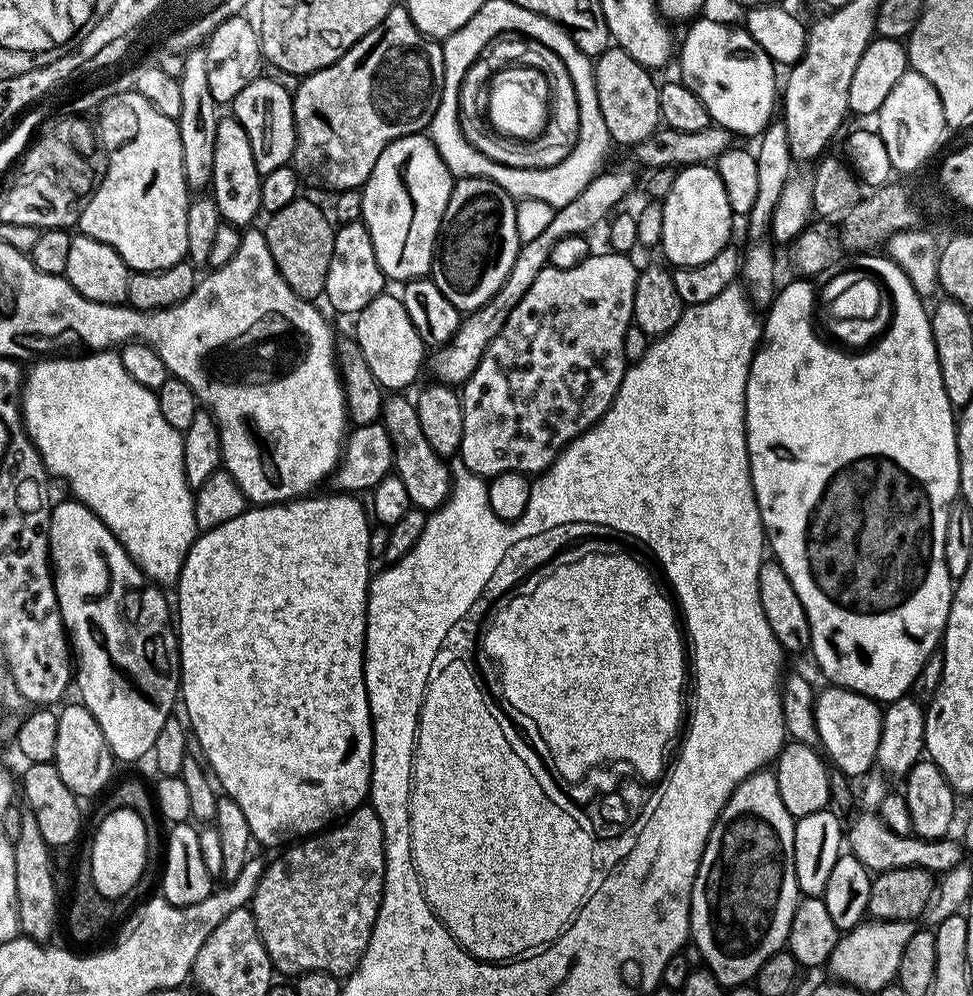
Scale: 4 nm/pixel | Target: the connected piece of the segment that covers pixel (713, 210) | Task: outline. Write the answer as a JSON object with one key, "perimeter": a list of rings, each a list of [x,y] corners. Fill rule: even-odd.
{"perimeter":[[[691,164],[688,168],[679,169],[662,203],[664,209],[659,247],[664,248],[669,265],[691,270],[710,262],[723,248],[729,247],[734,217],[730,210],[730,198],[726,198],[726,186],[722,186],[722,178],[715,167]]]}

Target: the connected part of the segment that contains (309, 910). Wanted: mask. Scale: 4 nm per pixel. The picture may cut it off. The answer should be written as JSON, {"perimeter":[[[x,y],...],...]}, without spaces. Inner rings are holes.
{"perimeter":[[[371,806],[355,808],[339,822],[333,823],[327,830],[285,847],[280,854],[281,856],[273,864],[269,863],[265,867],[262,878],[258,882],[258,890],[254,890],[250,905],[254,914],[254,922],[258,926],[258,934],[262,938],[262,946],[266,946],[266,954],[270,958],[273,969],[277,973],[285,972],[288,975],[285,977],[288,978],[296,978],[306,972],[329,972],[330,975],[337,978],[351,976],[360,965],[362,954],[370,942],[370,934],[374,930],[374,922],[378,918],[378,910],[384,897],[384,827],[378,818],[376,809]]]}

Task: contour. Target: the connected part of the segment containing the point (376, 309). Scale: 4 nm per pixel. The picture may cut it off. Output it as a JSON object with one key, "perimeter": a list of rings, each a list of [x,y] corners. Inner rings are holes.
{"perimeter":[[[388,295],[374,297],[355,317],[354,339],[362,350],[362,358],[366,358],[366,366],[370,366],[370,374],[374,374],[381,388],[408,390],[404,388],[410,387],[419,378],[423,364],[425,367],[426,345],[422,342],[418,330],[414,330],[414,322],[410,322],[410,314],[406,314],[406,306],[399,295]]]}

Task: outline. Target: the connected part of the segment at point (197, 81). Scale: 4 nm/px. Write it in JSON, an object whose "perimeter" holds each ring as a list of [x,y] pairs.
{"perimeter":[[[190,48],[183,53],[182,60],[184,65],[178,71],[182,86],[182,110],[174,117],[178,126],[178,138],[182,138],[182,170],[189,189],[204,190],[211,185],[214,174],[214,141],[218,135],[221,113],[215,98],[210,94],[210,82],[206,79],[205,49]]]}

